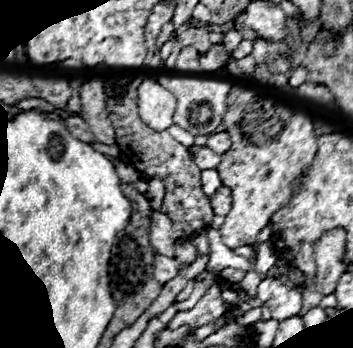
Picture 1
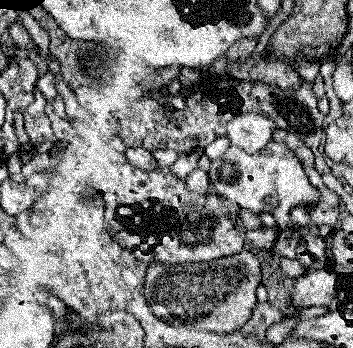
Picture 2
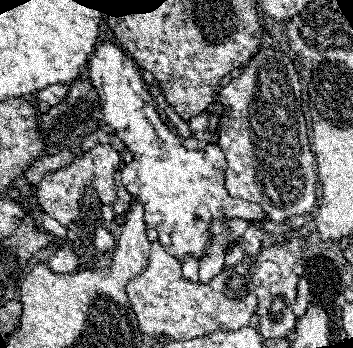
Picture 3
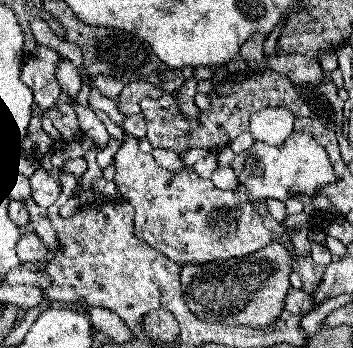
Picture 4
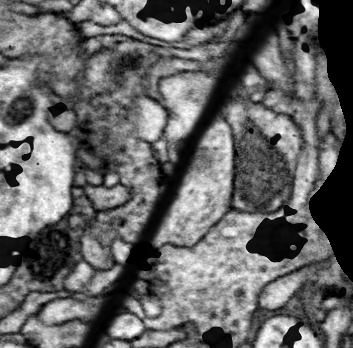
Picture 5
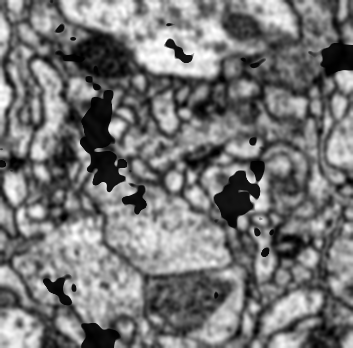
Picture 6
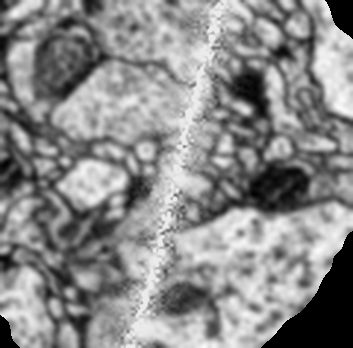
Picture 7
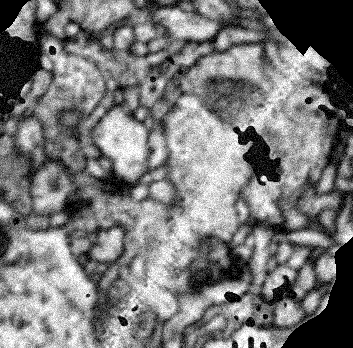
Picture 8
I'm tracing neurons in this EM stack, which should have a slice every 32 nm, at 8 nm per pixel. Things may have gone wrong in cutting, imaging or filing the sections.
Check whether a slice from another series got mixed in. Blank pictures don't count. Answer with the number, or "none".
3

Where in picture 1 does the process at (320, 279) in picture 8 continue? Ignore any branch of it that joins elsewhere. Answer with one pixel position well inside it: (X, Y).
(349, 293)

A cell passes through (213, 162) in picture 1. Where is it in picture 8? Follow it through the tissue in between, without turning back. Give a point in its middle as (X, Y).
(162, 190)

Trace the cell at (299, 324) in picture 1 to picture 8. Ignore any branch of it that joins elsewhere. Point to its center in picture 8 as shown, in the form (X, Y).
(288, 312)

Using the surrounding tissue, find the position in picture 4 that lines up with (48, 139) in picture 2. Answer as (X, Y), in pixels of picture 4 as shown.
(74, 129)

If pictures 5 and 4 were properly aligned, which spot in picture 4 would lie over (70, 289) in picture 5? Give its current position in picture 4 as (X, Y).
(90, 80)

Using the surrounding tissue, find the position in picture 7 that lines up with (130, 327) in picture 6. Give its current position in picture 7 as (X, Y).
(88, 10)

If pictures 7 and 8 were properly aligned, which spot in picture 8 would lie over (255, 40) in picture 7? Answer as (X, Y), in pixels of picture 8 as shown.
(270, 270)

